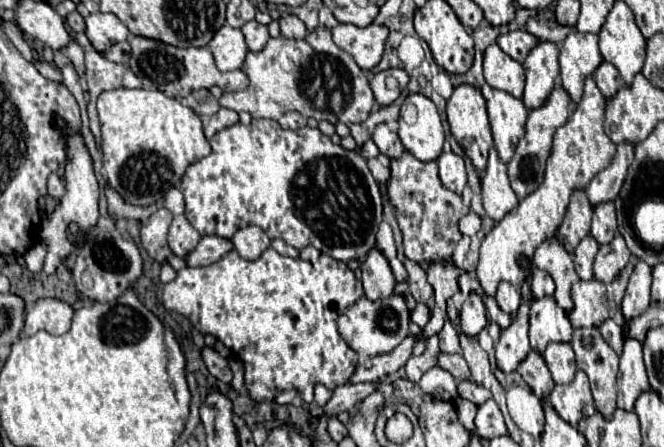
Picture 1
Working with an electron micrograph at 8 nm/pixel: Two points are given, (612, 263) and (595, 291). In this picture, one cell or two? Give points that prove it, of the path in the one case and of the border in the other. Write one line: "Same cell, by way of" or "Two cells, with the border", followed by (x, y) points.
Two cells, with the border (593, 279), (599, 280), (600, 282), (604, 282), (604, 284), (609, 284), (622, 270), (624, 270), (624, 268), (629, 263), (633, 262)

